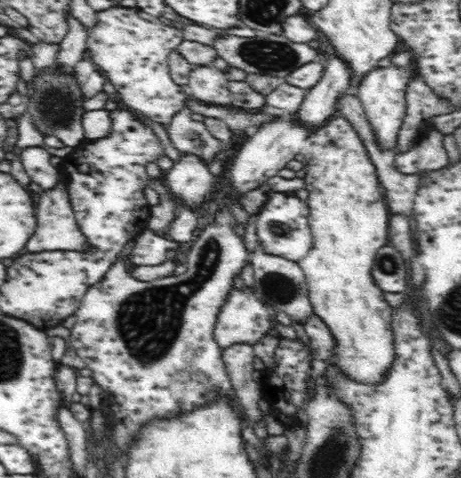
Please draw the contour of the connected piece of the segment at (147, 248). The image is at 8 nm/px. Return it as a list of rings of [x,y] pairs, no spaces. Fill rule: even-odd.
[[[149,229],[142,231],[130,245],[127,255],[133,266],[155,266],[167,262],[167,251],[176,249],[179,243],[166,235],[157,235]]]

